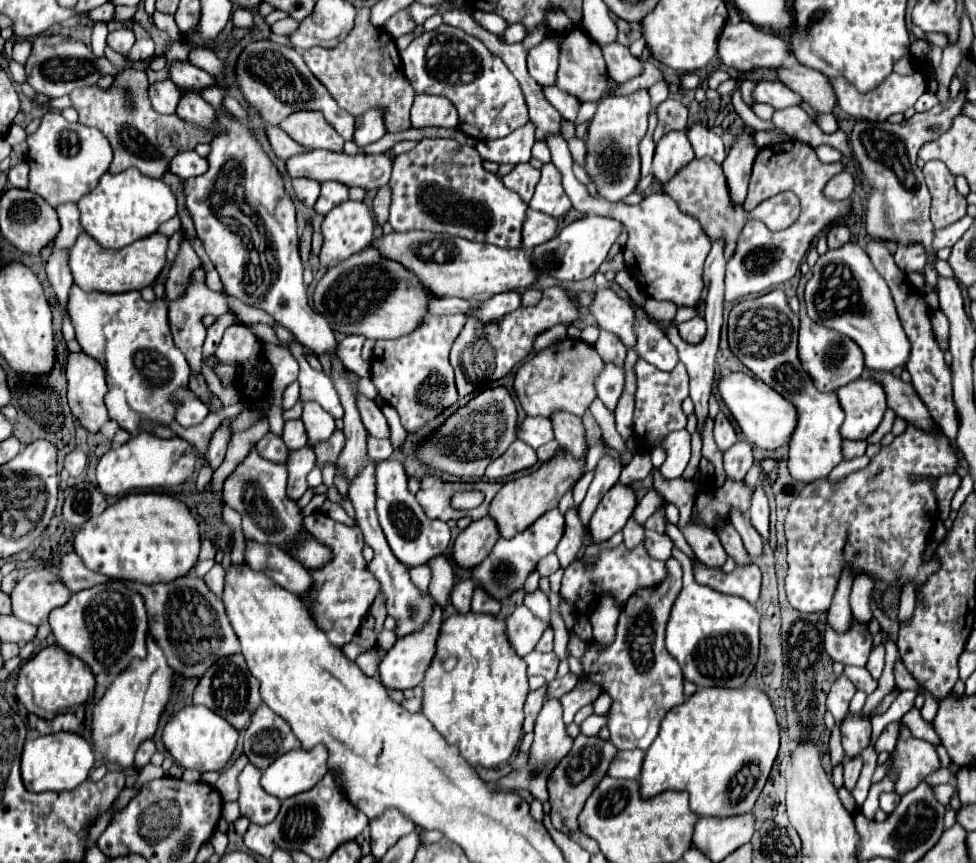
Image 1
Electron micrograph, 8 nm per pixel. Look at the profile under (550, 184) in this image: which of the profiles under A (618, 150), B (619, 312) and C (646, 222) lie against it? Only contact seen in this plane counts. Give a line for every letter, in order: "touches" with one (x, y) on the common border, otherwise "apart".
A: apart
B: apart
C: touches (562, 184)

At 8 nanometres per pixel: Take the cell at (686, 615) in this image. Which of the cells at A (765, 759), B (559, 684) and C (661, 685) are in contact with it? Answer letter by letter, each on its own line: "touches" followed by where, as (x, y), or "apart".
A: touches (721, 687)
B: apart
C: touches (669, 618)

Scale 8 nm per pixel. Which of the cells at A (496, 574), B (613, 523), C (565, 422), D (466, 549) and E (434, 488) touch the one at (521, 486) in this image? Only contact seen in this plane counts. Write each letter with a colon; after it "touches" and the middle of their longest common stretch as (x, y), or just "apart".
A: touches (529, 525)
B: apart
C: touches (571, 454)
D: touches (495, 524)
E: touches (493, 498)

